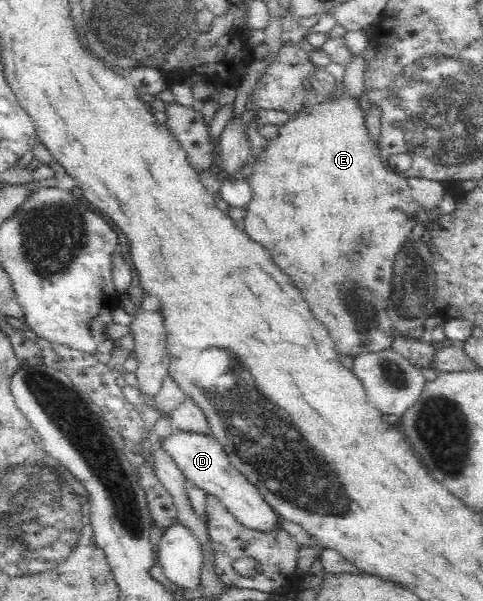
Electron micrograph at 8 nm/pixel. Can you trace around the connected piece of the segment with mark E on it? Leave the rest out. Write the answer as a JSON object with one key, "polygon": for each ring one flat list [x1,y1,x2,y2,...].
{"polygon":[[317,73,323,87,314,87,317,94,307,94,306,103,302,104,297,111,289,114,289,119,277,127,277,135,253,155,253,171,249,171,249,187,252,191,251,199,245,206,247,211,243,230,254,242,260,243,271,255,271,260,281,272,289,275,294,287,303,295,305,302,311,307,313,316,325,326,326,331,336,345,339,355,356,356,365,352,377,353,392,347,392,343,398,336,393,321,388,317,388,300,391,296,391,273,393,273,394,260,397,251,401,250,405,239,417,227,417,201,413,197,412,189,407,185,407,180,401,174,389,172,381,161,381,150,377,149,377,139,369,135,369,123,365,123,365,111,361,111,361,99,357,95,349,95,345,90,345,83,341,87,334,85,333,77]]}

